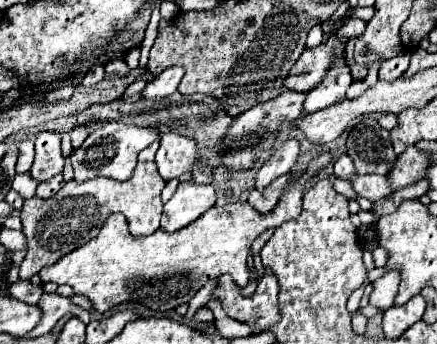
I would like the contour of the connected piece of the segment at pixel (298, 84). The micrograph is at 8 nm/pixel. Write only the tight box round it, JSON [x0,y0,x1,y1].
[284,31,346,91]

